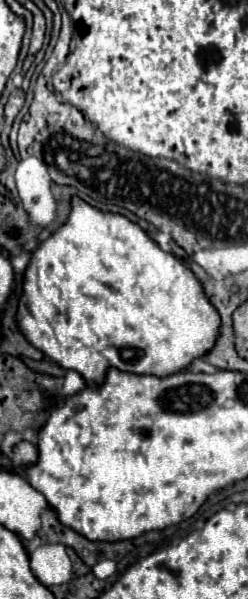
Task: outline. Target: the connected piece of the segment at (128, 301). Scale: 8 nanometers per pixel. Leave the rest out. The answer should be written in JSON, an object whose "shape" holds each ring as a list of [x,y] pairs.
{"shape":[[[72,196],[70,206],[66,222],[30,252],[16,312],[18,330],[26,340],[62,364],[62,368],[76,370],[84,380],[96,384],[104,382],[108,368],[168,376],[190,366],[194,358],[204,356],[204,350],[210,350],[212,342],[216,342],[220,318],[208,306],[208,298],[204,298],[194,272],[170,252],[164,252],[126,216],[102,212],[78,196]]]}

